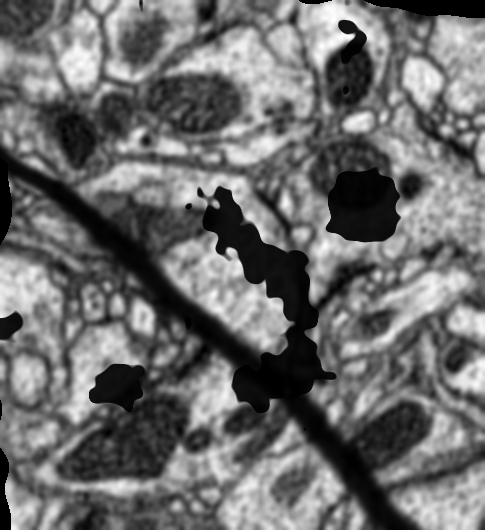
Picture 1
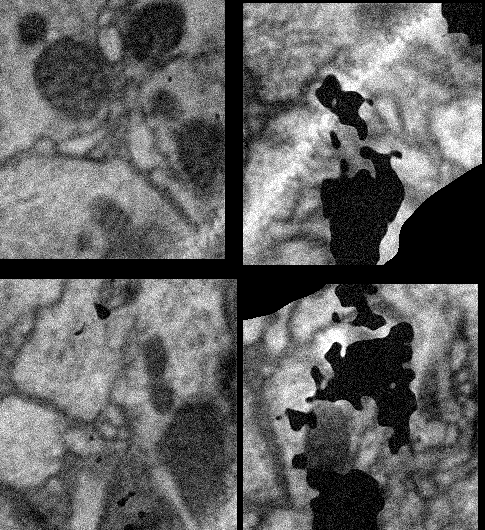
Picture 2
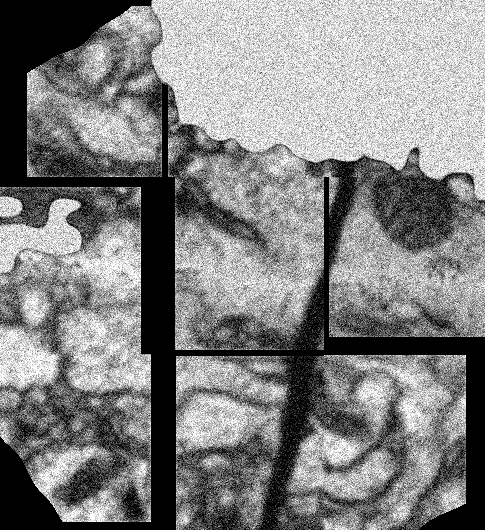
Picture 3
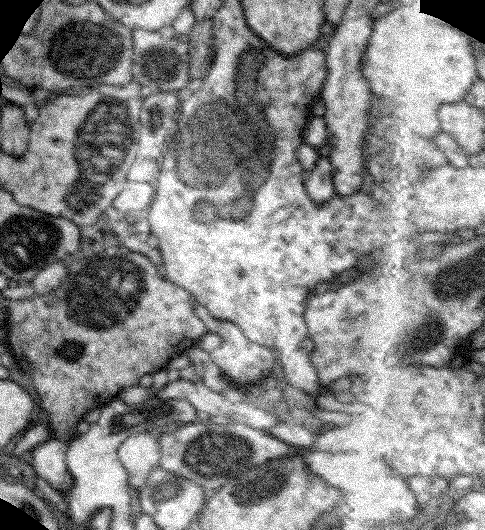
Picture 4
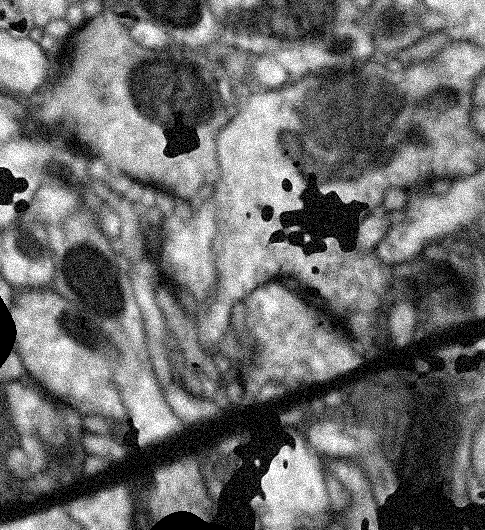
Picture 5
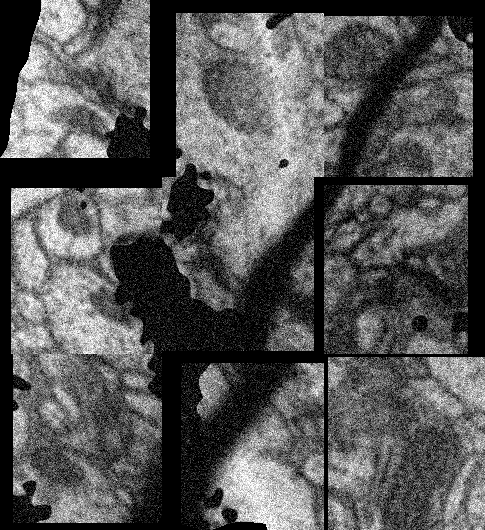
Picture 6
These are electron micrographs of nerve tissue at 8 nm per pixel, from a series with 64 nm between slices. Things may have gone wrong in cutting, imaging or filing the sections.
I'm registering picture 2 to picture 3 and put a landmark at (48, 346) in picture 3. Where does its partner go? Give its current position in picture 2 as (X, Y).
(59, 414)

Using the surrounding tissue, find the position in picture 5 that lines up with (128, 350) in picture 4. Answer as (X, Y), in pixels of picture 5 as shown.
(132, 142)

